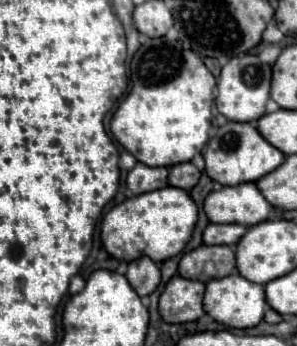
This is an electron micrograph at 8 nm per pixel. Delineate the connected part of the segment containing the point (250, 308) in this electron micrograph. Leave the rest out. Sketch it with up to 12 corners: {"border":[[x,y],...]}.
{"border":[[231,273],[207,283],[205,313],[237,329],[255,327],[265,287]]}

